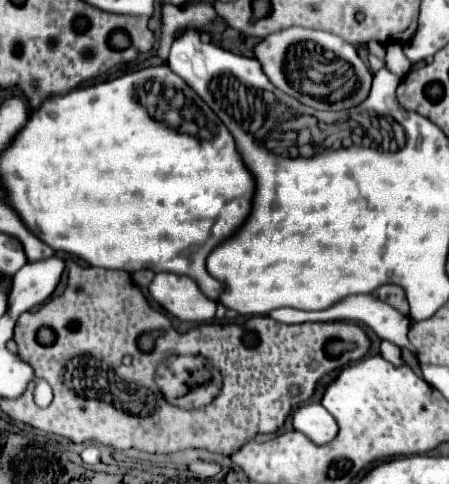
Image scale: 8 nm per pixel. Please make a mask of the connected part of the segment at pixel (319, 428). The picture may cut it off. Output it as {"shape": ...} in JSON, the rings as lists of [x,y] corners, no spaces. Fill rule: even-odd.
{"shape":[[[303,404],[293,412],[293,428],[307,434],[315,444],[331,442],[339,428],[335,418],[321,404]]]}

